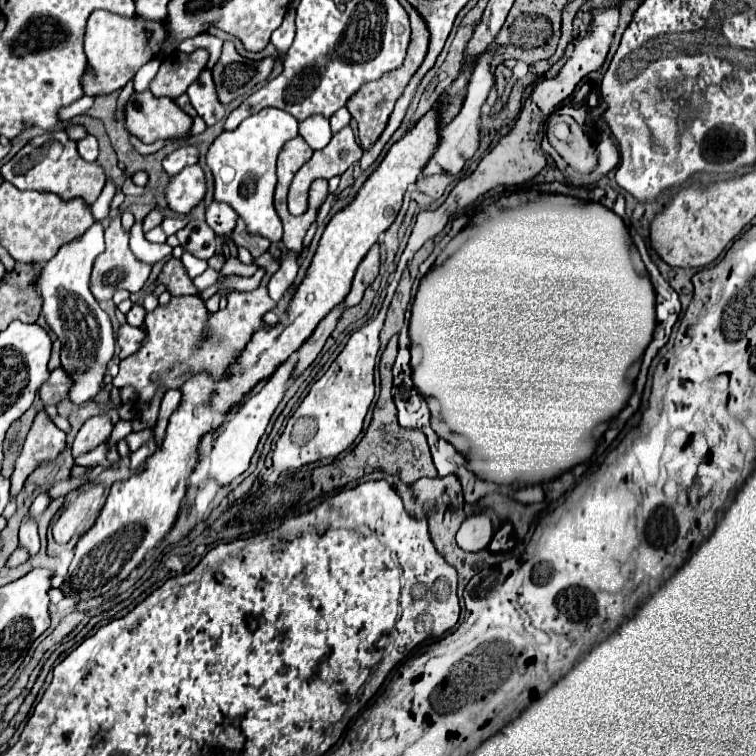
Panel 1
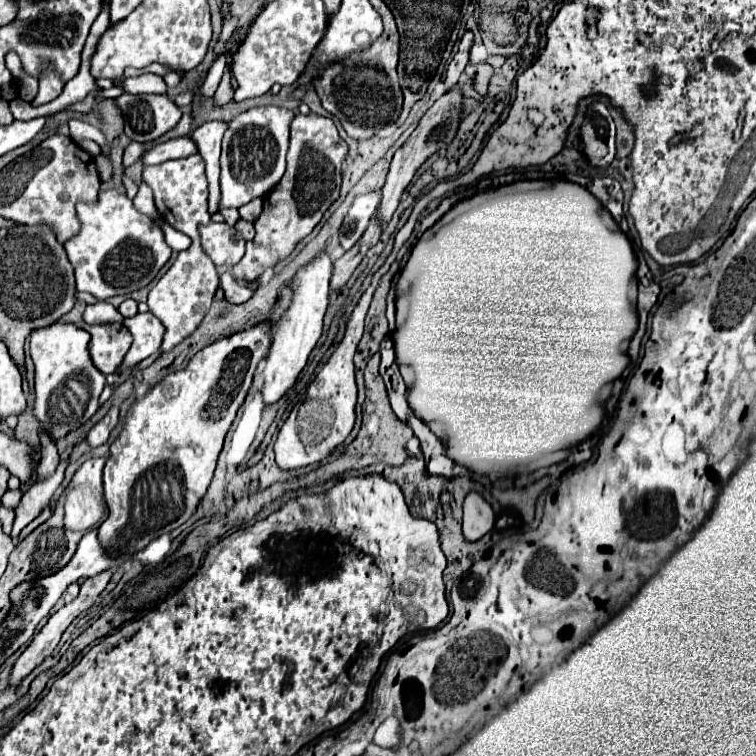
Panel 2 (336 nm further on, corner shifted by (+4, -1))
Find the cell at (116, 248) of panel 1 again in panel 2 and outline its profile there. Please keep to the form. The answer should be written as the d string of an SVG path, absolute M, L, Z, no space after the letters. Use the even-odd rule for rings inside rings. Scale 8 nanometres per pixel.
M116 188L102 190L94 204L78 202L76 204L76 216L80 220L80 232L74 238L66 240L64 248L66 248L68 258L70 258L70 262L76 270L78 292L90 292L98 300L106 300L106 298L116 296L116 294L130 294L134 290L140 290L140 288L148 286L154 280L154 276L158 274L158 270L172 256L172 248L166 244L160 226L150 216L138 212L134 208L132 200Z

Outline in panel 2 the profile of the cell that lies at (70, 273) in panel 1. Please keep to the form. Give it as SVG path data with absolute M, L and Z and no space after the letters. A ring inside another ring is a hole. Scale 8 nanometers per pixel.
M52 324L48 328L36 330L34 336L30 336L30 354L36 366L34 374L34 404L32 404L32 414L38 418L42 430L56 442L64 438L68 432L80 428L84 422L88 422L96 410L98 410L98 396L102 394L102 388L106 384L106 378L96 366L90 362L88 356L88 342L90 334L80 330L76 324Z

